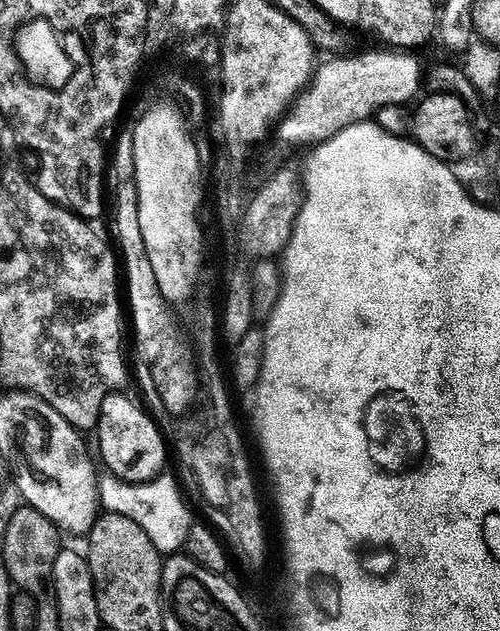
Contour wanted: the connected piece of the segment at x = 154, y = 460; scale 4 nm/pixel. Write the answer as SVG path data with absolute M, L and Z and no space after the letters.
M118 390L116 392L109 392L107 394L107 398L103 398L103 406L99 410L99 418L97 419L97 427L95 429L95 435L97 435L97 452L96 455L99 457L101 455L101 460L103 463L105 463L105 469L104 471L108 473L110 476L118 476L121 480L125 480L129 484L147 484L149 480L153 480L159 475L162 475L163 469L161 468L165 464L165 446L167 450L167 440L166 437L163 435L161 437L161 432L159 429L159 424L157 420L153 418L152 415L144 407L142 409L139 405L136 404L135 401L132 400L129 396L124 396L126 393L124 391Z

